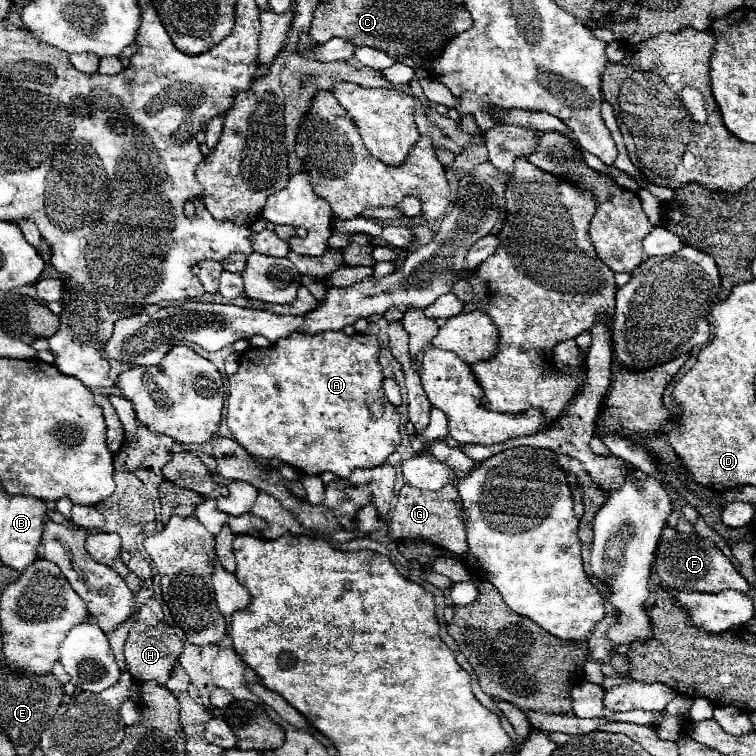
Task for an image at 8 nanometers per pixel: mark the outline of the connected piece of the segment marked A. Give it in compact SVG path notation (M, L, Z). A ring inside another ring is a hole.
M320 332L314 336L308 334L290 334L288 338L274 342L268 348L248 348L246 352L240 354L240 368L234 376L230 376L230 386L228 386L228 412L226 412L226 422L228 428L234 434L234 440L246 448L248 454L256 458L278 458L284 464L300 470L302 474L322 474L322 472L332 472L338 478L348 478L354 468L376 468L386 462L386 458L400 446L400 416L394 404L390 404L384 396L382 382L382 366L378 362L380 346L374 334L354 334L346 336L344 332Z

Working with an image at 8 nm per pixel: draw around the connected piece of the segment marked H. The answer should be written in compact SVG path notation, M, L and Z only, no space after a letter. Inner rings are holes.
M140 608L136 622L130 628L126 646L124 646L124 656L126 656L126 664L128 670L132 674L132 678L136 682L146 682L146 680L154 680L158 684L166 684L166 680L170 678L170 672L174 668L176 658L180 656L182 650L182 640L180 636L174 632L172 626L168 626L166 622L158 620L150 608Z

